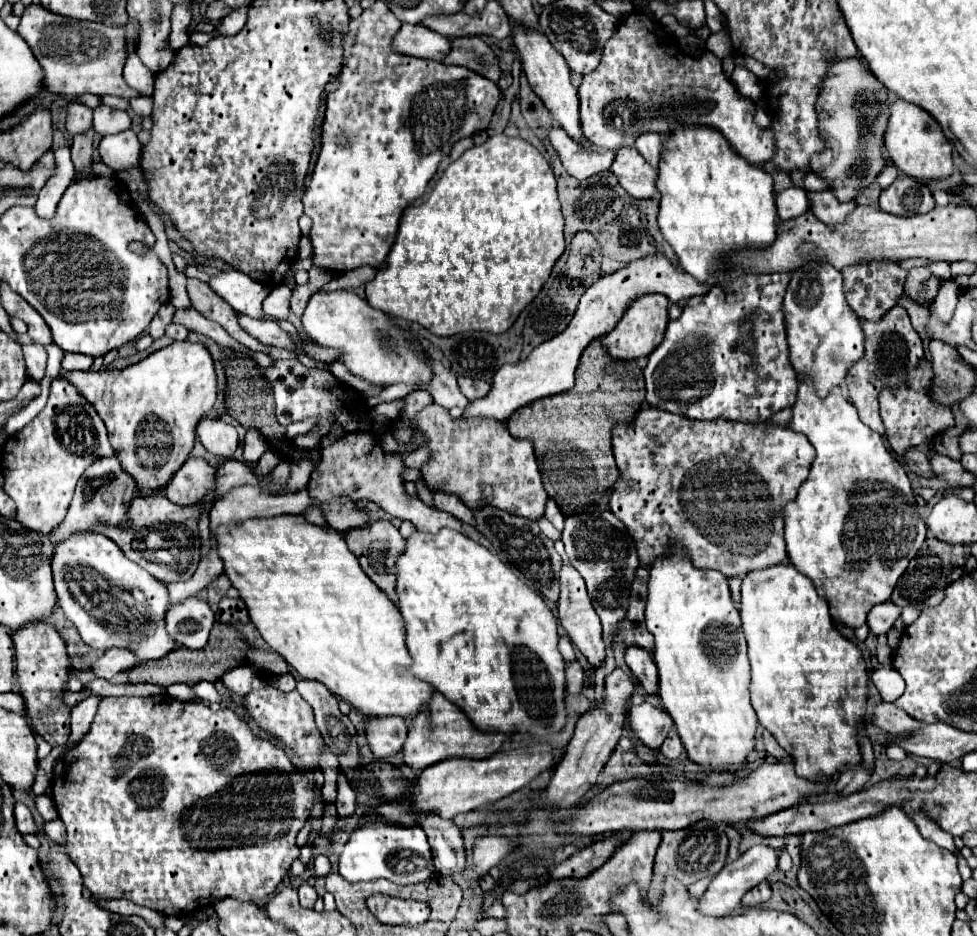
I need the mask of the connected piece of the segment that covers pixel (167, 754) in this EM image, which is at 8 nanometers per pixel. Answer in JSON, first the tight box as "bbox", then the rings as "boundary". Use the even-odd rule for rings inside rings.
{"bbox":[51,694,317,916],"boundary":[[[169,694],[147,696],[147,698],[141,696],[101,698],[91,730],[85,734],[85,738],[79,744],[75,744],[71,750],[63,754],[63,758],[57,760],[51,780],[53,800],[59,818],[67,828],[67,842],[63,848],[67,850],[73,864],[79,868],[83,876],[83,884],[91,890],[91,894],[95,898],[127,898],[163,916],[171,916],[171,914],[189,916],[201,910],[203,906],[211,906],[223,898],[259,900],[273,894],[275,888],[281,884],[281,880],[287,876],[293,860],[299,856],[299,846],[295,838],[303,826],[289,826],[289,830],[285,832],[265,832],[261,826],[257,826],[257,822],[307,822],[317,798],[315,788],[317,788],[315,782],[309,780],[295,764],[291,764],[283,748],[253,734],[247,722],[241,720],[233,710],[221,708],[213,712],[209,706],[203,706],[201,702],[179,702]],[[197,802],[221,802],[225,804],[225,812],[233,812],[233,806],[237,806],[237,802],[245,802],[245,814],[229,814],[229,818],[201,818],[201,822],[183,822],[185,814],[189,814],[189,810],[193,810]]]}

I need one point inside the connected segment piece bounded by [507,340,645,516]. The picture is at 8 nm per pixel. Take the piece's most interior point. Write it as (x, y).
(571, 431)

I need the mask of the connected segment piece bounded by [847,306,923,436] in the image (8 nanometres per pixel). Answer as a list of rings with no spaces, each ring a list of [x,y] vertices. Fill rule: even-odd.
[[[895,306],[881,318],[881,322],[865,322],[861,320],[861,328],[865,332],[865,358],[849,370],[847,378],[847,400],[853,402],[853,406],[859,410],[859,418],[863,424],[867,424],[871,430],[885,436],[885,426],[879,416],[879,390],[883,386],[895,386],[897,382],[905,380],[905,374],[917,366],[917,362],[923,358],[923,344],[919,334],[913,330],[907,310],[903,306]]]

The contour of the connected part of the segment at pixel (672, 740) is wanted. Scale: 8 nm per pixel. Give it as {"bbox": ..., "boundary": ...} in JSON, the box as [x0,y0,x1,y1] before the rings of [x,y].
{"bbox":[659,730,683,760],"boundary":[[[671,730],[671,734],[667,736],[667,740],[665,740],[663,746],[659,748],[659,752],[661,752],[665,758],[669,758],[669,760],[675,760],[675,758],[681,756],[683,744],[681,744],[681,740],[679,740],[679,736],[677,736],[675,730]]]}

